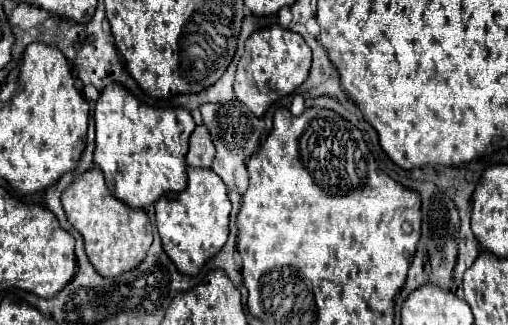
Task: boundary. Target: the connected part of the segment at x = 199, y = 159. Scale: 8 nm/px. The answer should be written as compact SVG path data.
M204 124L196 126L196 130L190 136L190 148L186 154L188 166L200 166L200 168L210 168L214 160L214 144L210 138L210 132Z

